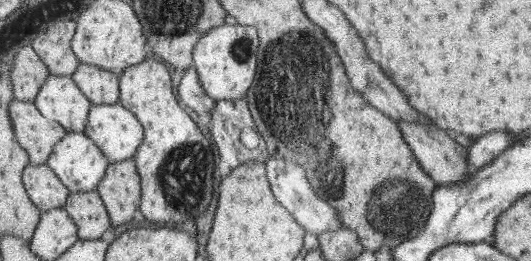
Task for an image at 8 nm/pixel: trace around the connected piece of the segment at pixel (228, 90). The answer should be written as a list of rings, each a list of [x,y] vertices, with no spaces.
[[[224,24],[209,31],[197,43],[194,51],[194,67],[209,97],[213,97],[216,102],[246,98],[253,83],[257,80],[256,71],[259,69],[257,53],[259,51],[260,37],[257,27]]]

